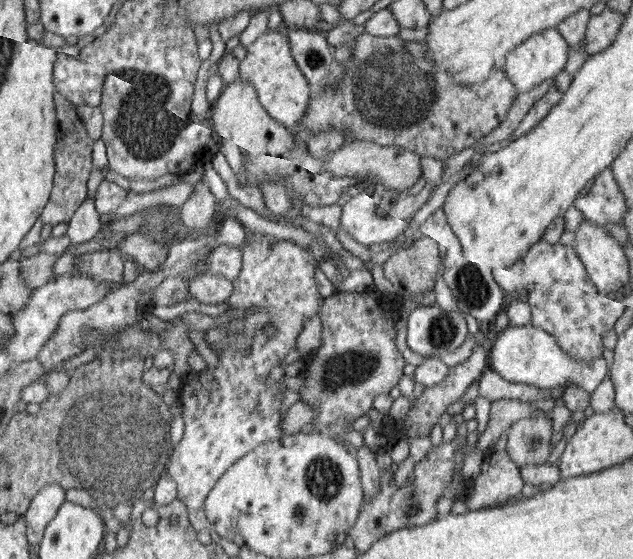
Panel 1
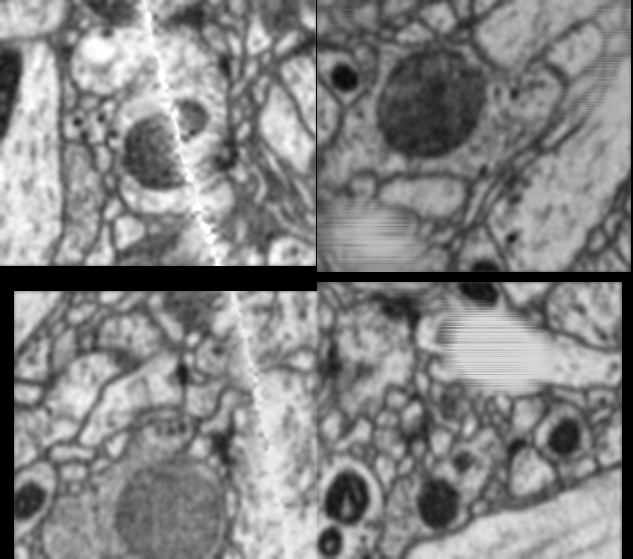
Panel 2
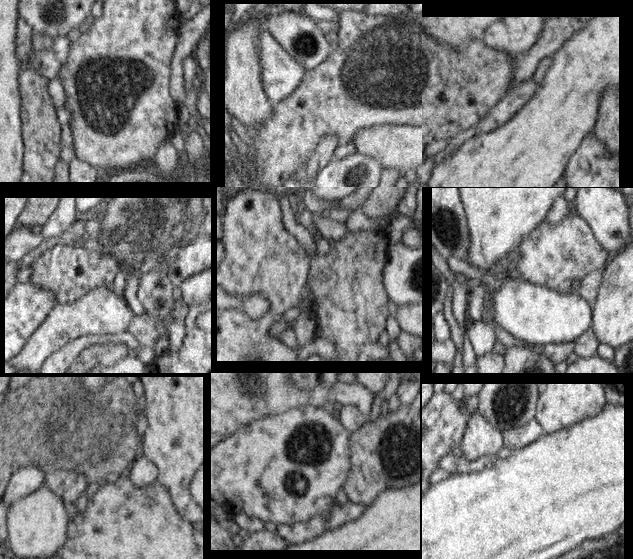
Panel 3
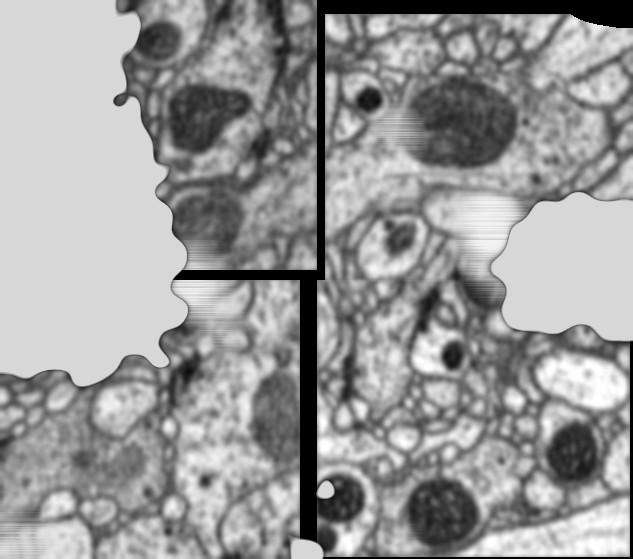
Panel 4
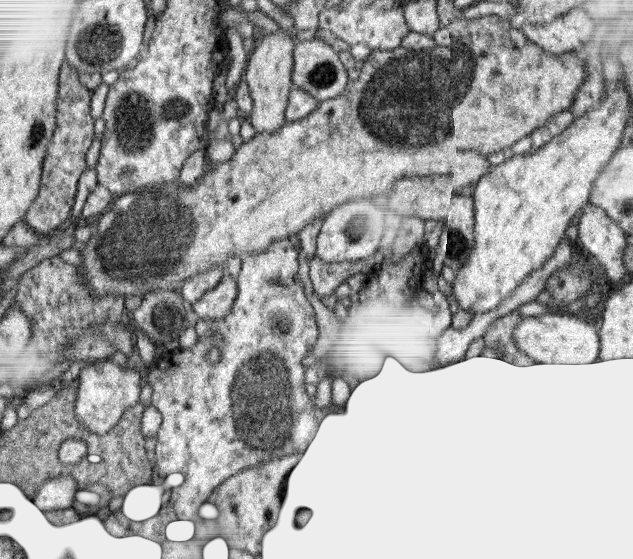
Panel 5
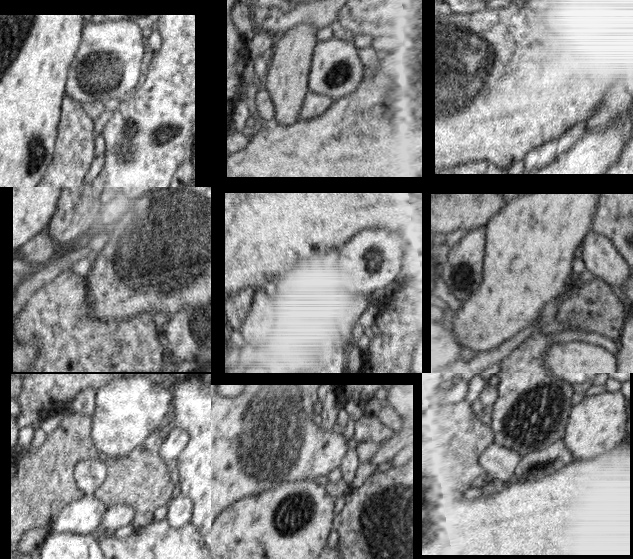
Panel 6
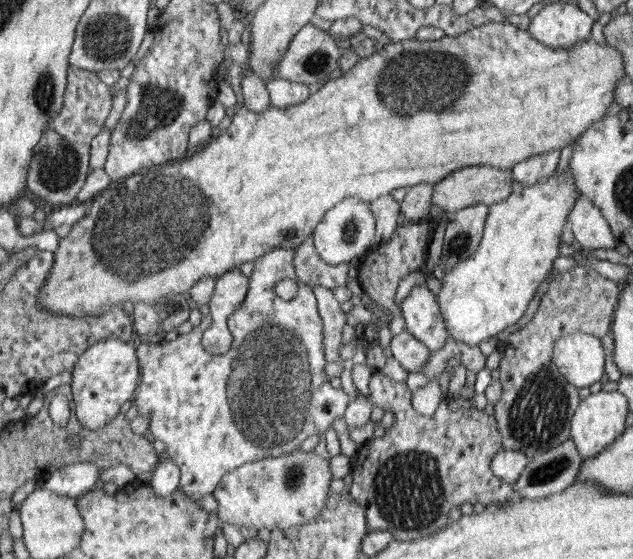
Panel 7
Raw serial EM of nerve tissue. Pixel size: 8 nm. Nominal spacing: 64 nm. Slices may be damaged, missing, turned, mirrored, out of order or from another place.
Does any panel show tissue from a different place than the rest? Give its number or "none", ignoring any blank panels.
none

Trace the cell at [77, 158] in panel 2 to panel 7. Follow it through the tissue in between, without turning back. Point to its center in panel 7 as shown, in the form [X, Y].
[61, 165]

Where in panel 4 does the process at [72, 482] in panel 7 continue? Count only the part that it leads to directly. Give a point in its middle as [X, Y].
[62, 504]

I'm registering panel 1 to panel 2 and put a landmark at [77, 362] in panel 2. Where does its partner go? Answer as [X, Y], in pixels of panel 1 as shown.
[39, 291]

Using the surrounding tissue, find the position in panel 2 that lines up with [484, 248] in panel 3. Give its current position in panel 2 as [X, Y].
[517, 301]

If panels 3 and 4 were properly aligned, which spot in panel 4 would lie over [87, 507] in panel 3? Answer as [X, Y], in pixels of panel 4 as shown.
[115, 539]

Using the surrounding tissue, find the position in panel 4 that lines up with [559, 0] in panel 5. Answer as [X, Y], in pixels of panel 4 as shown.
[597, 50]

